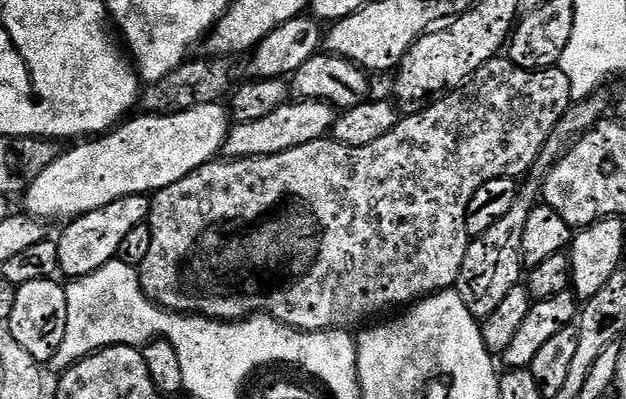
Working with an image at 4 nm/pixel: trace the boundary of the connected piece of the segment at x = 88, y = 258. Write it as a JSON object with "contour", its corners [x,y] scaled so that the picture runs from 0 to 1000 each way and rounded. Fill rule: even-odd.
{"contour":[[[232,486],[198,491],[158,526],[134,531],[121,551],[109,554],[102,564],[104,584],[91,602],[96,679],[105,682],[110,697],[128,697],[142,692],[166,662],[173,662],[185,644],[190,614],[196,609],[196,596],[203,596],[203,584],[208,576],[216,576],[216,566],[236,554],[238,506],[240,494]]]}

